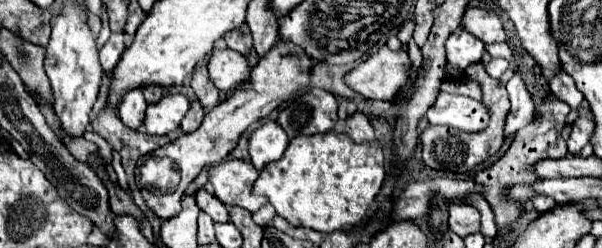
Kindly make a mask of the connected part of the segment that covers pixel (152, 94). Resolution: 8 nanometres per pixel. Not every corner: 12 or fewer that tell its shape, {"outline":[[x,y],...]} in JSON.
{"outline":[[159,85],[143,89],[147,103],[159,103],[165,89]]}

